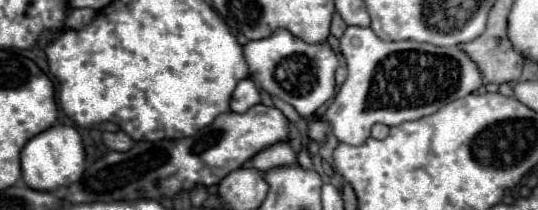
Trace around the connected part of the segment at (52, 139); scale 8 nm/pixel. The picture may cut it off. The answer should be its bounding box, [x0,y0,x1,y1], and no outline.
[21,125,85,191]

